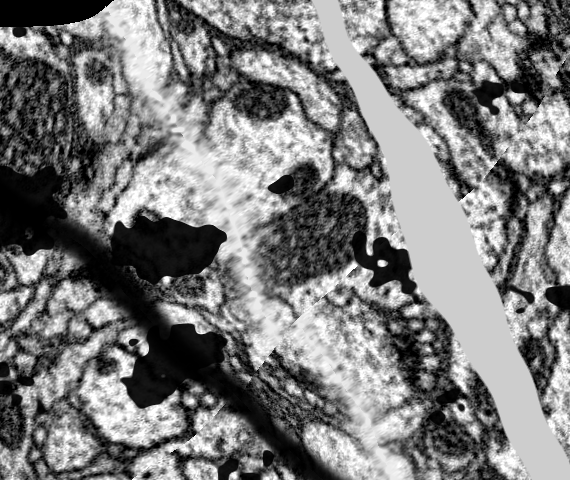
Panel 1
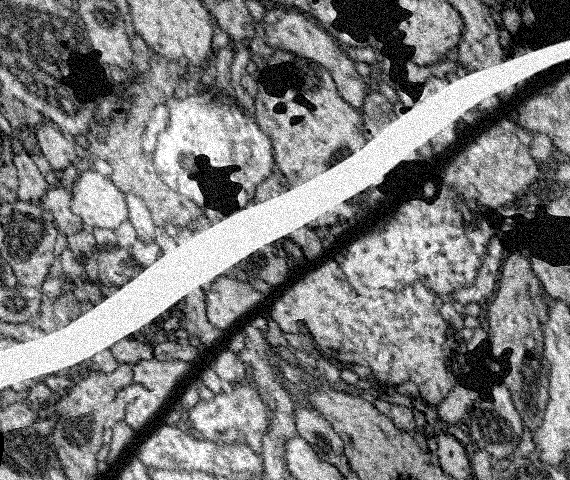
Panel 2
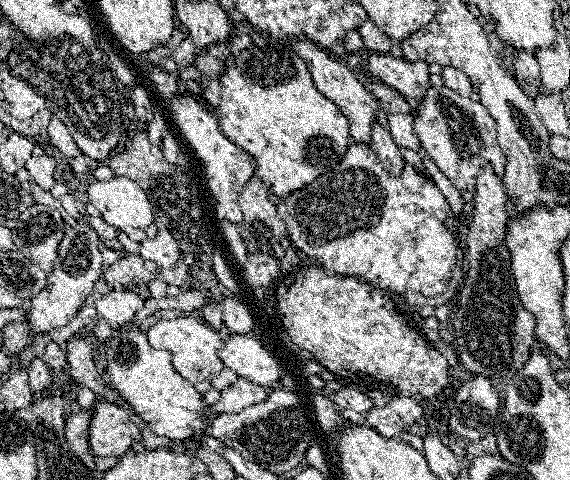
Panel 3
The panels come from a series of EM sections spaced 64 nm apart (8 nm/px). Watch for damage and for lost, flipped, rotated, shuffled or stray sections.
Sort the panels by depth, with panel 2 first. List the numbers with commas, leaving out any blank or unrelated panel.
2, 1, 3

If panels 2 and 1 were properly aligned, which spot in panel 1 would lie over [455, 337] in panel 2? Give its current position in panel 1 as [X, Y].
[407, 352]

